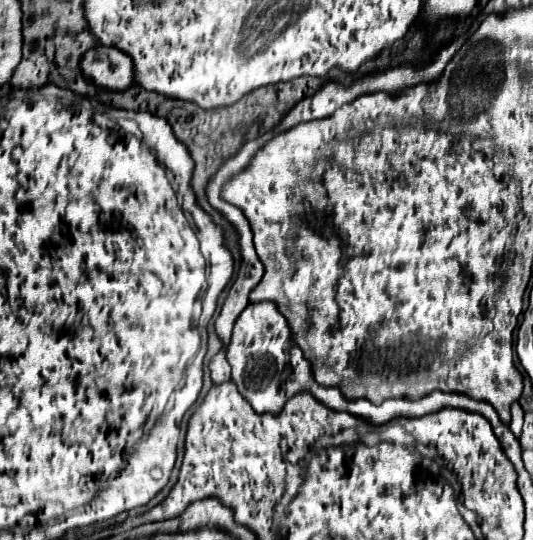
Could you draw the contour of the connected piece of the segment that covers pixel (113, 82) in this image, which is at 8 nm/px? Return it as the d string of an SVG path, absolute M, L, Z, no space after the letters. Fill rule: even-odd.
M96 45L82 59L82 71L96 85L112 91L126 91L134 85L134 63L116 47Z

